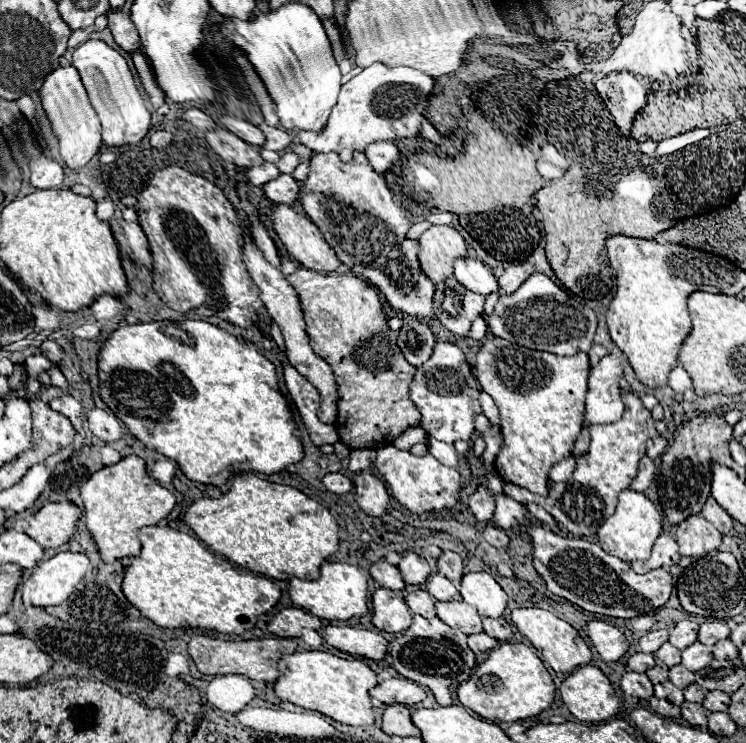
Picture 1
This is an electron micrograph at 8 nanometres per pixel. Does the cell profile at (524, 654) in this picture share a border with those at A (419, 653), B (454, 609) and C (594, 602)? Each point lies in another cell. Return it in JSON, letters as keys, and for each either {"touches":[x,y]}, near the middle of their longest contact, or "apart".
{"A":{"touches":[469,676]},"B":"apart","C":"apart"}

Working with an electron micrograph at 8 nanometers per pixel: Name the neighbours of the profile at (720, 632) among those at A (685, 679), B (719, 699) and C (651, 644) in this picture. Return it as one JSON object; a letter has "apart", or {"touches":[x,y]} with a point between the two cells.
{"A":"apart","B":"apart","C":"apart"}

